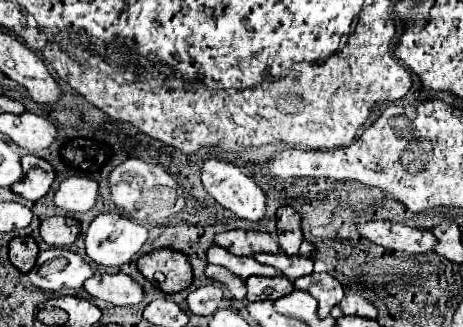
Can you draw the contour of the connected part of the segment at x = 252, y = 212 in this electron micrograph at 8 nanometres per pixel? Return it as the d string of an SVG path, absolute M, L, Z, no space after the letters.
M208 157L200 169L204 189L236 217L260 221L266 215L266 195L240 167Z

